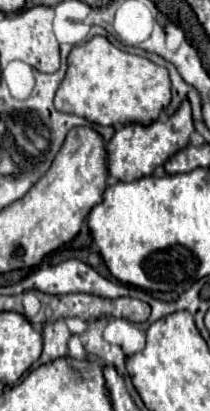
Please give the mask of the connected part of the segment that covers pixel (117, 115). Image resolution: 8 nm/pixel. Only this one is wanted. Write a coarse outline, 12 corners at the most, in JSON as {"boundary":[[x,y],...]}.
{"boundary":[[104,36],[74,46],[58,112],[158,120],[168,70]]}

